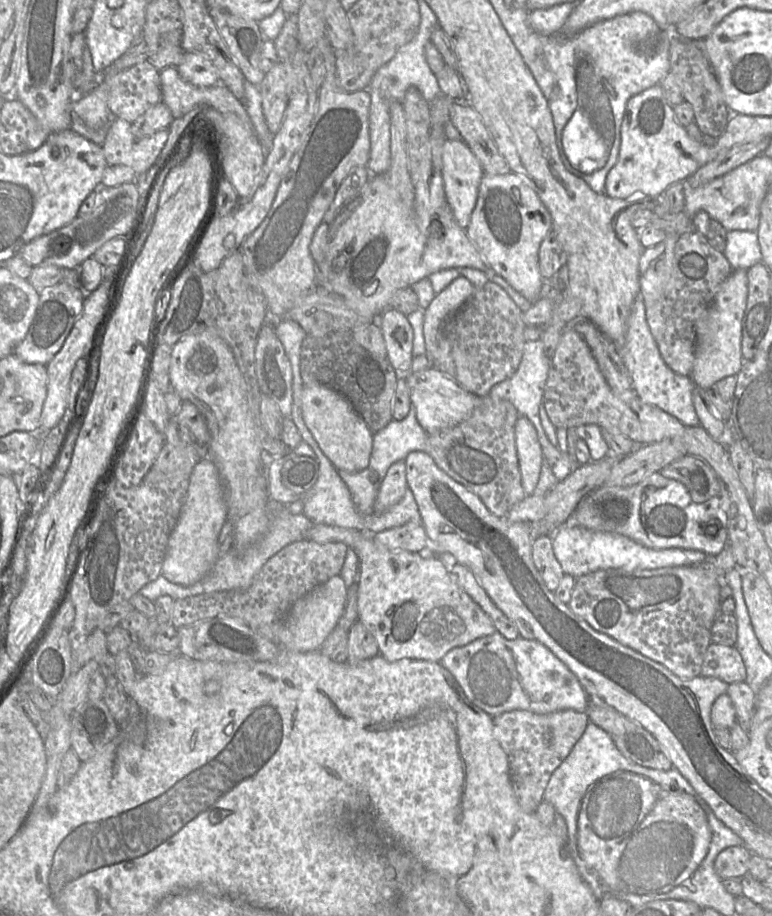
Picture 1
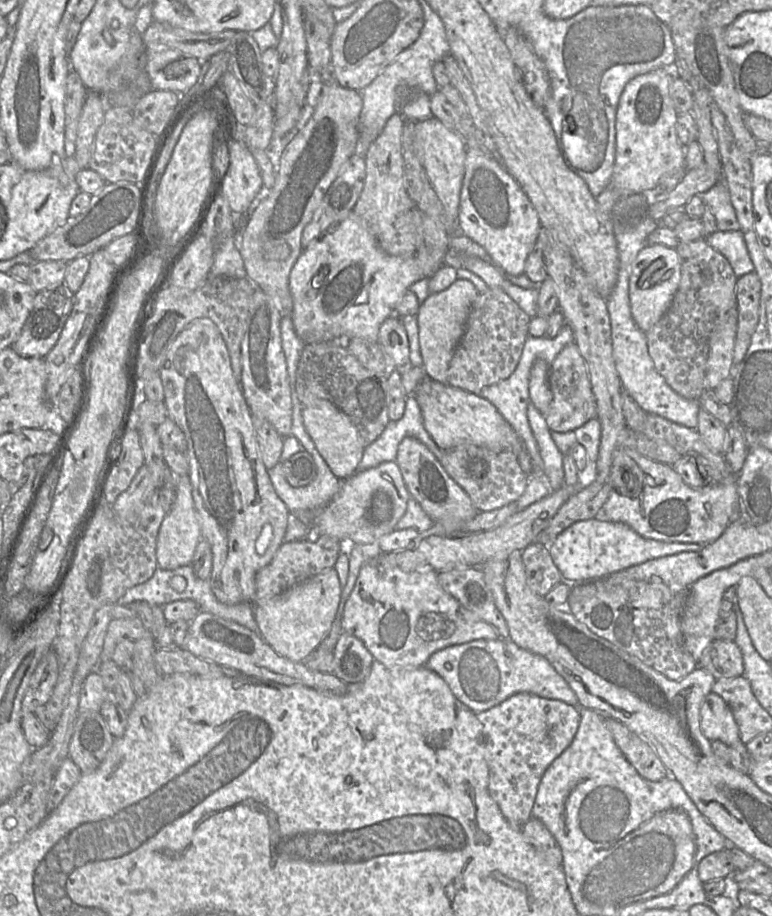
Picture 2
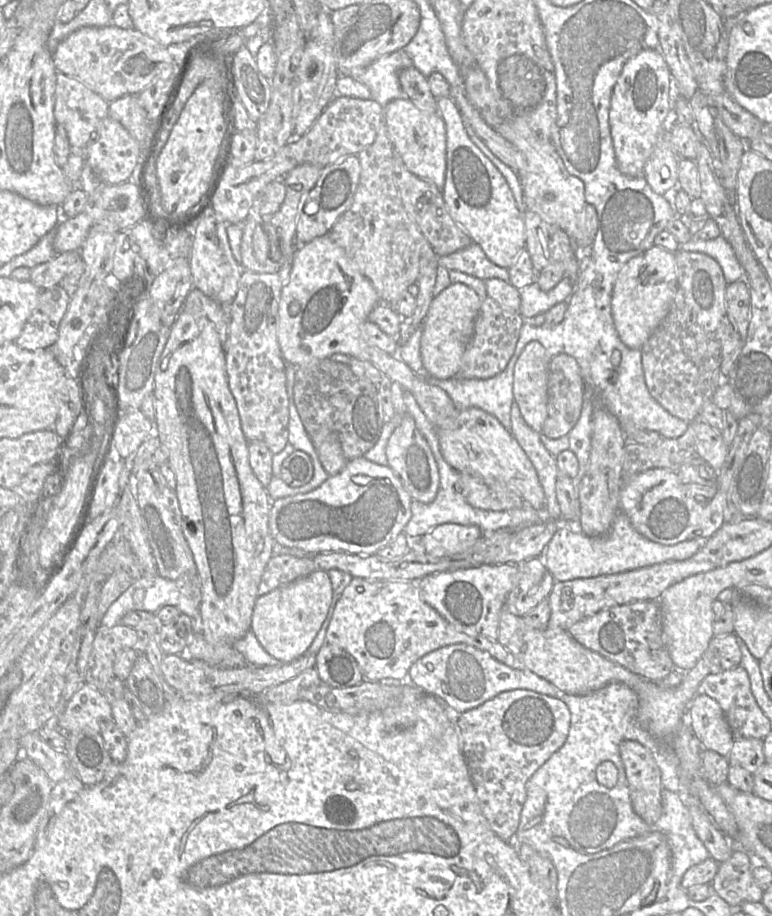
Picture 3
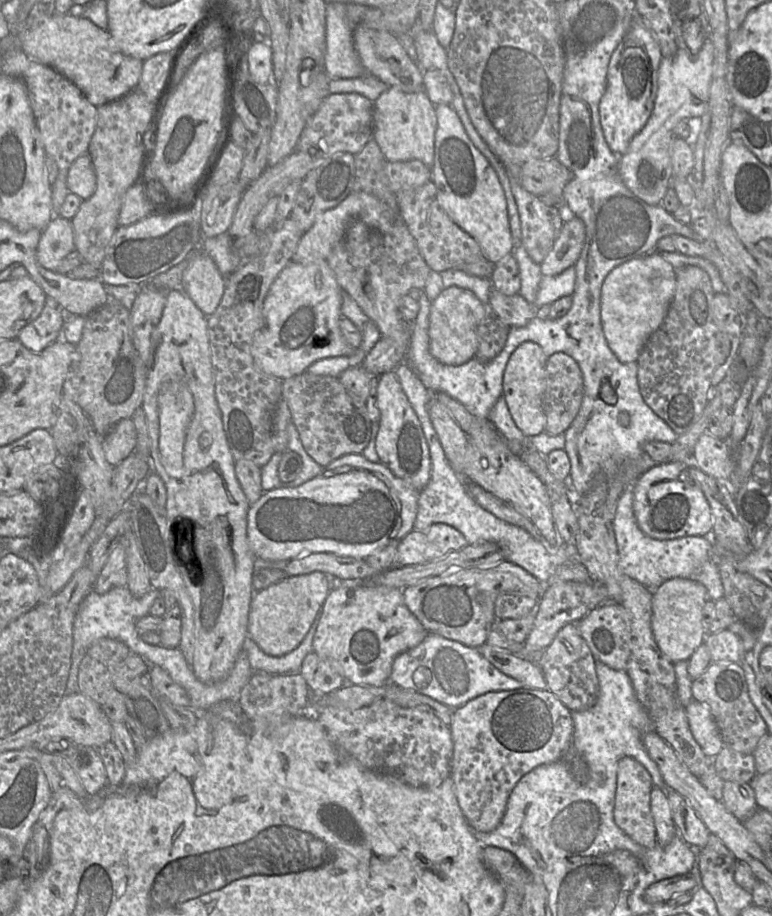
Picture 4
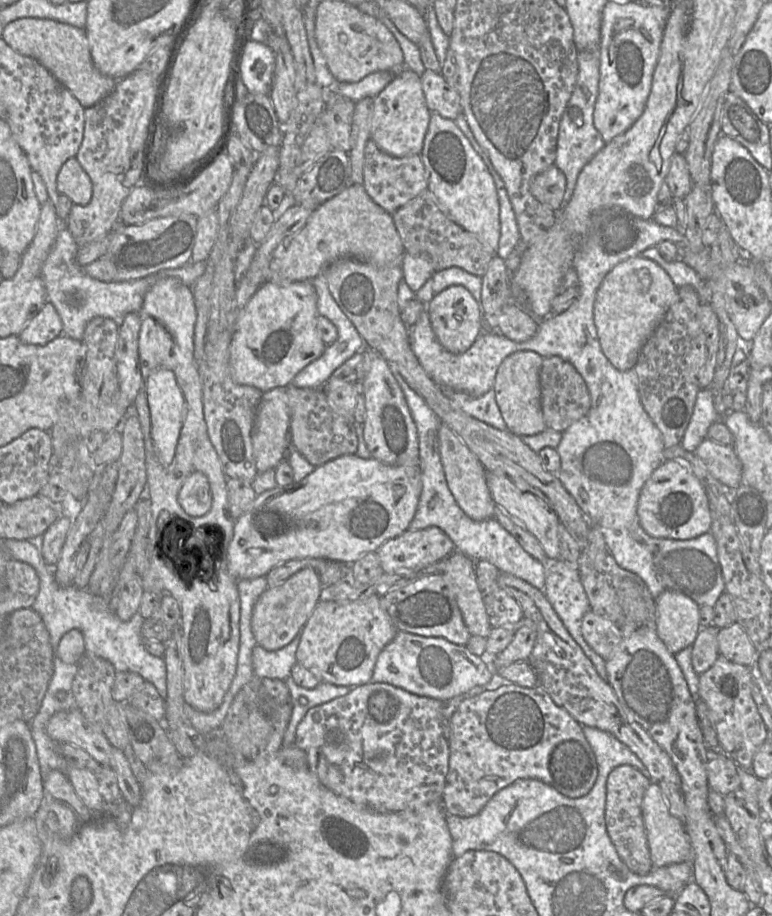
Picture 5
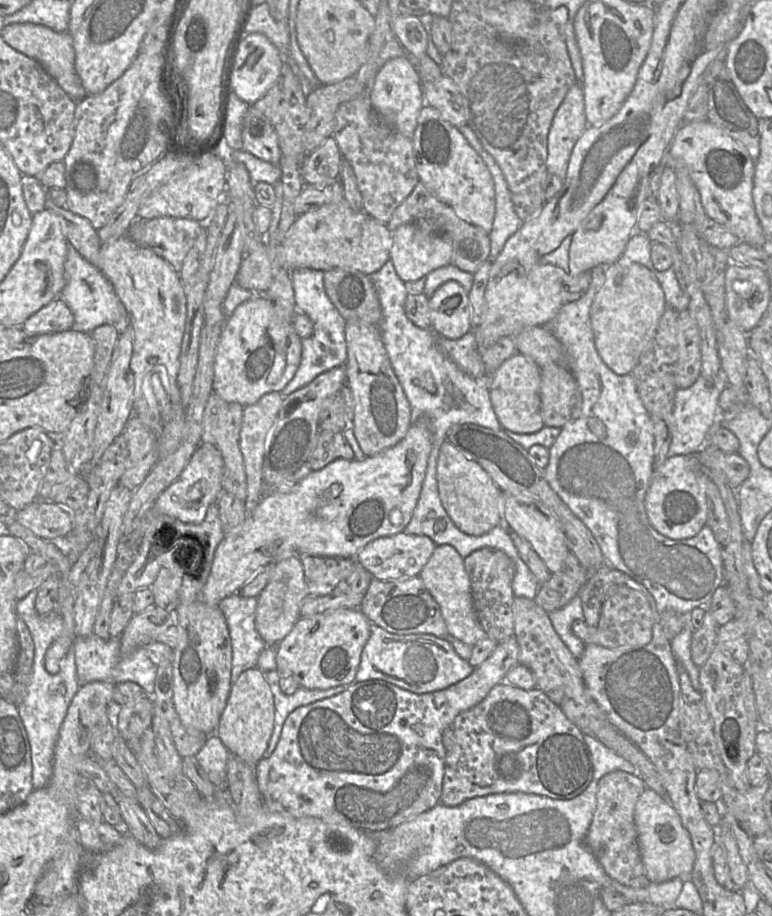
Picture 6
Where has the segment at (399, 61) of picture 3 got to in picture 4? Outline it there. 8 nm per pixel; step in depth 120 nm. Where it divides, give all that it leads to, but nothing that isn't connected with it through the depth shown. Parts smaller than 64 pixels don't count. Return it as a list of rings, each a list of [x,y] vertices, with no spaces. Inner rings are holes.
[[[326,2],[326,50],[324,70],[328,78],[349,79],[367,75],[352,40],[353,27],[346,14],[347,4]]]

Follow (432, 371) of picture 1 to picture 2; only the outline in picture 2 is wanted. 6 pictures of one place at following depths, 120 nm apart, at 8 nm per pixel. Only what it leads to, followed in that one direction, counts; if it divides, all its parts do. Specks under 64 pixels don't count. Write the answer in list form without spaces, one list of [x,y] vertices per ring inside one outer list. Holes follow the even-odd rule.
[[[425,377],[410,395],[419,404],[425,429],[442,451],[473,444],[495,453],[509,451],[518,457],[524,448],[522,441],[497,408],[478,394]]]

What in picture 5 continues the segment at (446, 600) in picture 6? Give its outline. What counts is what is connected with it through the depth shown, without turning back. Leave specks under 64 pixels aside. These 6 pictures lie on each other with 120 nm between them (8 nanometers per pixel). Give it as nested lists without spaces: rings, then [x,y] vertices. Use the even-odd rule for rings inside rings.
[[[458,550],[442,560],[442,575],[445,580],[451,580],[453,593],[469,633],[487,638],[492,627],[477,583],[476,561]]]

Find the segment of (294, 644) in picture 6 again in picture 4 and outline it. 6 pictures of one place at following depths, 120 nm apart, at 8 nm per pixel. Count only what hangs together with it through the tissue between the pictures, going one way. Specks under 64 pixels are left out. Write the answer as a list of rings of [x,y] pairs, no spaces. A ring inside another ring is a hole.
[[[343,579],[341,587],[329,591],[313,636],[312,651],[327,660],[345,678],[347,684],[380,686],[390,682],[395,657],[417,646],[427,636],[427,630],[405,604],[402,590],[388,586],[369,586],[367,581],[359,579]]]

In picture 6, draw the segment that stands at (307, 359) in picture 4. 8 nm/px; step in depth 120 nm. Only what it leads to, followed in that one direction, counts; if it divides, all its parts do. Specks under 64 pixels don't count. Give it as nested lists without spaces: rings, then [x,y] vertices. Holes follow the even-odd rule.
[[[254,295],[236,307],[221,332],[214,360],[212,391],[227,402],[236,402],[243,407],[252,405],[264,394],[280,392],[288,384],[300,365],[301,354],[301,338],[294,330],[292,321],[280,317],[266,296]]]

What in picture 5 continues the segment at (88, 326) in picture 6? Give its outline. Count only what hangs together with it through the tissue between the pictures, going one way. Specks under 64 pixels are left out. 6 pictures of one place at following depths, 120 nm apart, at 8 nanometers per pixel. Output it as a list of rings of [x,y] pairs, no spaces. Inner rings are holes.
[[[61,225],[55,243],[42,267],[42,277],[46,287],[47,301],[51,302],[63,324],[63,334],[75,340],[83,340],[88,322],[95,317],[111,318],[120,325],[130,312],[138,312],[148,290],[161,278],[175,277],[190,287],[206,269],[206,261],[188,262],[178,268],[161,270],[144,278],[130,281],[103,282],[87,275],[84,267],[78,265],[76,254],[79,250],[72,233],[65,225]]]

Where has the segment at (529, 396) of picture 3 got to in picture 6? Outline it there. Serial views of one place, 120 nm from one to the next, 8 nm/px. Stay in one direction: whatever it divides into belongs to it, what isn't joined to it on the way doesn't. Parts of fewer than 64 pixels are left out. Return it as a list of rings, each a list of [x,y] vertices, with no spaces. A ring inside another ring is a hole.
[[[518,353],[504,361],[489,379],[490,401],[504,430],[518,434],[536,433],[545,425],[540,399],[540,368]]]

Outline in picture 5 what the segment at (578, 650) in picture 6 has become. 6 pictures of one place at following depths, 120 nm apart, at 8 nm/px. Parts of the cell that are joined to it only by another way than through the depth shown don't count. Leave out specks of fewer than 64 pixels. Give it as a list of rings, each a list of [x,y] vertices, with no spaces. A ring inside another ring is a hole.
[[[560,558],[548,563],[543,593],[569,634],[595,666],[591,655],[597,653],[585,642],[581,632],[582,619],[590,611],[590,605],[576,563],[568,563]]]

